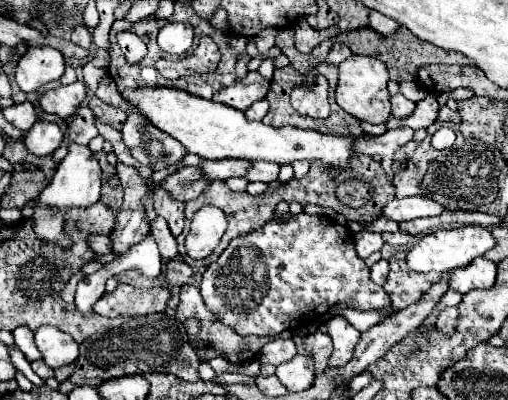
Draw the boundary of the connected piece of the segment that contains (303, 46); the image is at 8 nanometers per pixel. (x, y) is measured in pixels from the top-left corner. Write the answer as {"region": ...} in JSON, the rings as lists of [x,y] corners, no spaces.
{"region":[[[305,17],[297,19],[297,23],[295,23],[295,47],[301,53],[311,53],[313,47],[317,47],[321,41],[323,41],[323,31],[313,29],[305,21]]]}

